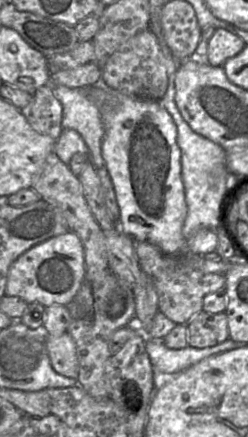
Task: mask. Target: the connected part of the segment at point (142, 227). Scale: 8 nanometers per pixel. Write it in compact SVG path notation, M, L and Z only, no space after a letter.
M102 84L96 87L93 99L103 114L104 138L102 157L114 186L120 209L119 230L134 241L146 241L166 254L189 253L182 230L188 213L181 173L181 150L177 144L177 127L169 112L160 101L142 100L109 90Z

